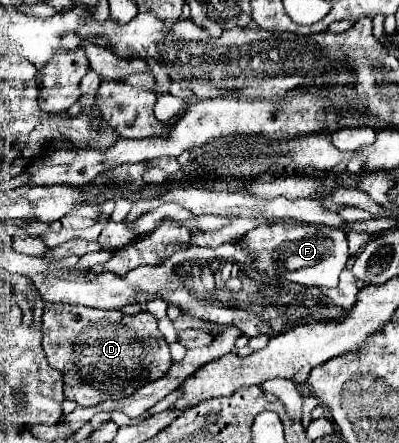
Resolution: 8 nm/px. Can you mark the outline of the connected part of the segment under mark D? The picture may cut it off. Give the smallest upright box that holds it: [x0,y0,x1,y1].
[44,303,172,407]

